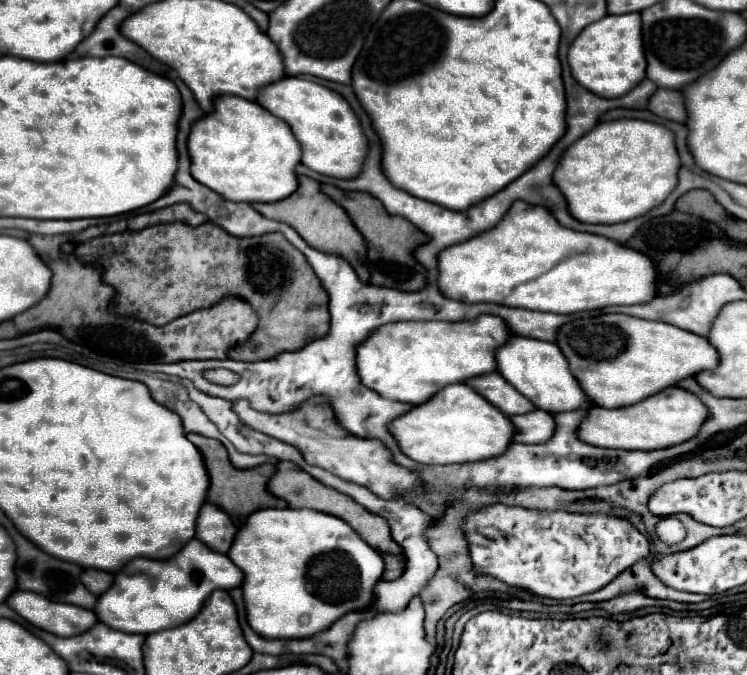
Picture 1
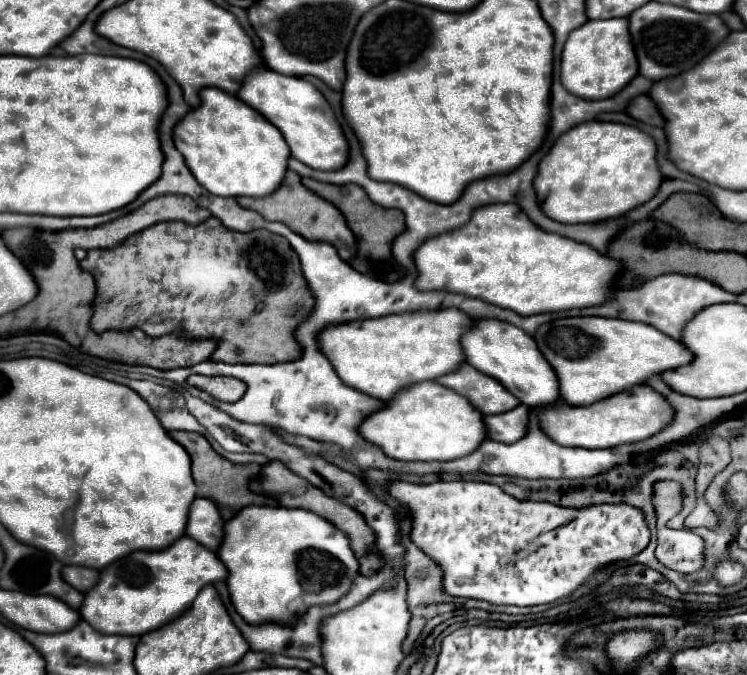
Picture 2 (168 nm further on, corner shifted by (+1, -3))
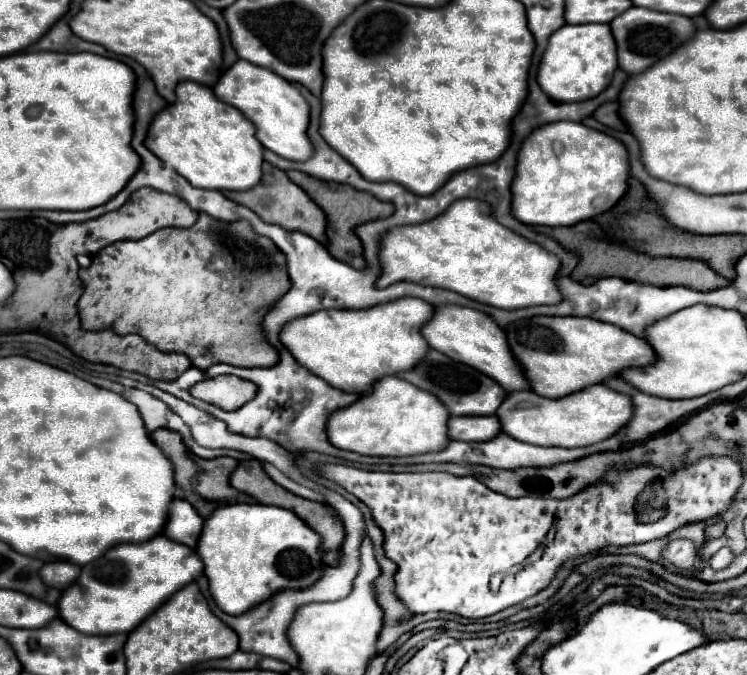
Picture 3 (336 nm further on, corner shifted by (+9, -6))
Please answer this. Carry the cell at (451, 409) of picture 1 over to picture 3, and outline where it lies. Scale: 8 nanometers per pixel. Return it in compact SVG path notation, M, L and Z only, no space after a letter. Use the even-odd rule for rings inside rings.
M396 377L376 383L376 391L360 397L356 403L352 403L352 407L334 411L332 419L328 421L328 439L338 449L372 457L410 457L436 453L450 443L448 419L448 407L442 407L440 399Z

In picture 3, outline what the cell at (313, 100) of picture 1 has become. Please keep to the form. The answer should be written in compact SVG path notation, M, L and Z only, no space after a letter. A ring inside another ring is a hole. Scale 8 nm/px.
M238 59L230 69L222 73L214 87L214 95L220 101L242 111L256 125L256 135L266 149L298 163L308 161L314 155L314 145L308 137L310 107L300 91L290 81L278 77L274 71Z

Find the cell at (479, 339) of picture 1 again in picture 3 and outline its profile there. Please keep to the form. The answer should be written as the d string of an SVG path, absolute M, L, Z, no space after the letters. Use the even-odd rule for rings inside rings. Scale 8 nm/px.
M414 297L370 307L368 311L316 311L316 315L288 323L280 333L280 341L292 349L298 363L304 363L304 367L332 387L346 393L368 395L382 377L412 371L412 367L426 359L430 345L420 331L432 317L434 307Z

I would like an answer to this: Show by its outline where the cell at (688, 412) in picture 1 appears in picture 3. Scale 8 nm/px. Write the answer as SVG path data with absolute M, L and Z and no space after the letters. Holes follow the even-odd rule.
M606 385L588 387L588 391L580 391L580 395L572 395L572 399L544 399L534 391L510 393L508 399L500 405L496 413L502 421L502 431L510 433L514 439L544 445L544 447L588 447L600 443L626 427L634 417L632 399L624 393L612 391Z

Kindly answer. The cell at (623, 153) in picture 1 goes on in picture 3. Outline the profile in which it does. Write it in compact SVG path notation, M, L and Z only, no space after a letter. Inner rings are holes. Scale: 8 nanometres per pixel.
M558 121L538 127L524 141L524 147L518 155L518 163L520 171L516 167L516 179L512 183L512 213L516 213L516 219L526 225L576 225L580 221L588 221L596 215L610 211L628 191L630 159L626 145L616 137L590 129L582 123Z

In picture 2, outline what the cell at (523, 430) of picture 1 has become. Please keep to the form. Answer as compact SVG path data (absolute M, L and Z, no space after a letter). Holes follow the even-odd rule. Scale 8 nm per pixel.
M518 404L512 412L502 412L500 416L484 416L488 440L512 444L526 434L528 406Z

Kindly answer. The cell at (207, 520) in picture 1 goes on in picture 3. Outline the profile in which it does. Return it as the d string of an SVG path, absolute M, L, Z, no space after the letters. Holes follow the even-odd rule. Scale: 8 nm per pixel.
M182 499L172 501L168 523L164 529L168 539L176 543L184 543L188 547L196 547L202 527L204 527L204 519L196 513L196 509L188 501Z

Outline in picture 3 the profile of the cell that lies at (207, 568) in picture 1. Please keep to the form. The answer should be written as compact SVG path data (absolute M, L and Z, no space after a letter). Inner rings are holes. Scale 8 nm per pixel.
M158 535L148 543L124 543L114 547L96 559L96 563L82 567L80 579L64 591L56 607L60 607L60 619L76 627L76 631L84 631L84 635L130 633L202 573L204 563L194 549L176 541L172 543L166 535Z

